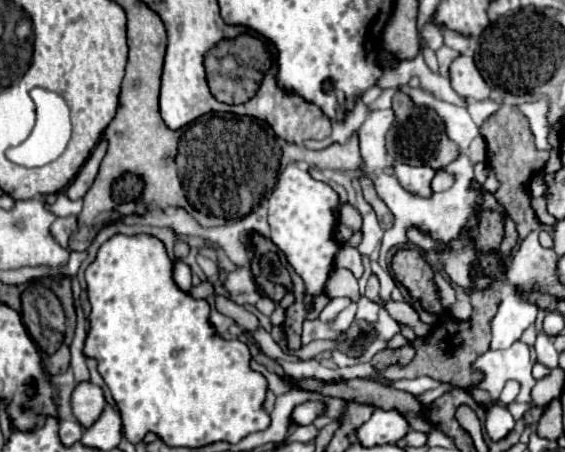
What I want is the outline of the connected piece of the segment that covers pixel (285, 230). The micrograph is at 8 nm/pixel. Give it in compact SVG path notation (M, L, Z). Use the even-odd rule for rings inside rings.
M288 165L282 171L268 201L268 223L272 229L270 241L286 255L292 269L304 279L308 307L312 307L312 297L324 291L324 281L332 269L334 255L340 249L340 245L332 239L336 205L338 195L326 183L312 179L308 171L294 165Z

